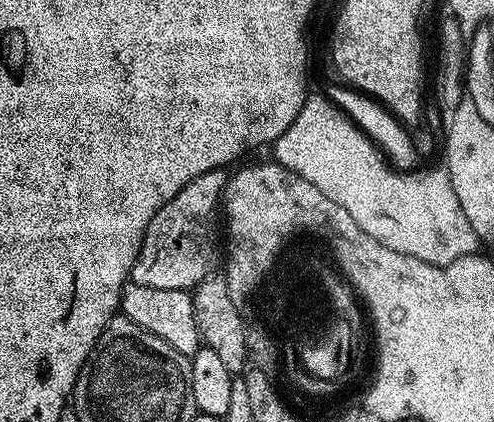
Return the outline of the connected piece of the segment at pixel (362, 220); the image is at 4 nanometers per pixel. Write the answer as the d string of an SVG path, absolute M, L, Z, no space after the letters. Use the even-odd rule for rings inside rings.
M313 93L306 99L302 112L294 116L294 124L290 124L290 128L278 136L274 143L275 150L275 161L290 173L302 176L302 180L310 180L310 184L314 184L322 196L330 196L334 204L342 204L342 208L354 216L354 224L358 224L366 236L378 240L378 244L386 244L386 248L394 252L414 256L435 266L449 266L454 260L477 253L476 233L474 228L470 228L470 220L466 220L466 212L462 212L458 204L458 196L454 196L454 184L450 184L447 169L416 168L401 173L390 165L379 146L323 93Z

